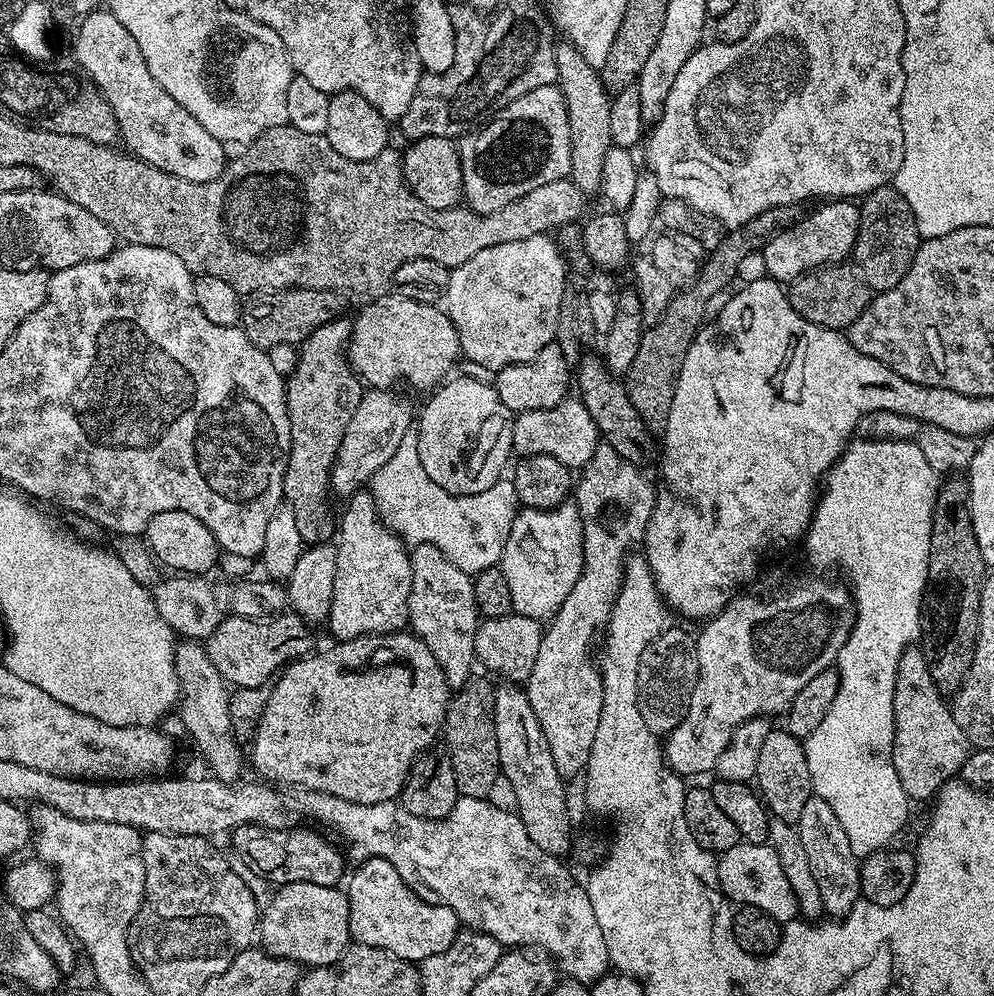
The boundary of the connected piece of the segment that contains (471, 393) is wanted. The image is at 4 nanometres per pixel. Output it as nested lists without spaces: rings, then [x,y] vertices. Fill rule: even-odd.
[[[460,374],[457,380],[449,379],[441,383],[431,393],[432,396],[424,404],[424,409],[418,412],[418,454],[422,458],[422,467],[426,474],[442,490],[446,490],[452,496],[477,496],[490,486],[494,486],[505,475],[504,467],[508,464],[508,455],[513,455],[512,447],[512,422],[514,414],[498,398],[495,387],[484,380],[476,380],[475,375]]]

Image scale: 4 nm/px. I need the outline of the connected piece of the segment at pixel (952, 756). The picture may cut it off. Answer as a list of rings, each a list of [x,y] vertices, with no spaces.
[[[909,646],[898,662],[898,678],[894,686],[894,726],[896,730],[892,743],[892,765],[898,774],[898,782],[902,782],[902,790],[909,801],[931,801],[936,793],[955,777],[952,775],[955,772],[957,775],[963,769],[970,755],[970,741],[962,726],[958,726],[949,701],[936,687],[923,647]]]

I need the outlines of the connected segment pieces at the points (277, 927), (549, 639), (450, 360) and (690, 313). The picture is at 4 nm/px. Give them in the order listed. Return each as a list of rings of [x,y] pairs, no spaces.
[[[294,882],[293,884],[281,884],[275,889],[276,893],[268,900],[268,905],[263,905],[262,911],[258,916],[258,944],[264,951],[270,953],[278,960],[291,960],[297,966],[307,966],[308,968],[322,968],[331,966],[344,955],[350,944],[348,934],[348,923],[350,922],[350,906],[348,897],[339,887],[331,888],[330,886],[314,886],[314,882]]]
[[[601,442],[590,462],[579,473],[580,488],[584,492],[636,493],[632,500],[624,500],[620,505],[611,504],[608,500],[601,502],[602,511],[616,516],[616,520],[609,524],[585,519],[584,568],[570,594],[566,594],[566,602],[562,602],[555,616],[551,617],[540,642],[538,662],[534,662],[534,670],[523,685],[530,710],[534,710],[534,718],[538,718],[542,734],[546,734],[550,754],[554,754],[554,766],[558,766],[558,774],[565,778],[576,776],[579,772],[581,775],[587,769],[594,734],[598,734],[604,687],[599,667],[595,663],[592,665],[588,657],[592,652],[592,639],[599,628],[601,631],[602,626],[607,625],[612,604],[620,592],[628,547],[643,541],[644,531],[656,505],[653,481],[651,484],[640,472],[643,471],[637,465],[629,464],[609,444]]]
[[[395,294],[377,297],[365,304],[368,305],[361,310],[356,320],[353,319],[346,351],[352,369],[369,385],[388,390],[393,387],[395,380],[402,378],[409,380],[416,388],[432,390],[449,375],[447,372],[455,366],[456,359],[458,364],[462,356],[460,336],[447,311],[439,305],[418,303]]]
[[[800,204],[774,206],[758,214],[758,218],[750,218],[750,222],[733,227],[725,235],[724,241],[699,265],[696,281],[689,288],[675,293],[660,321],[645,327],[644,337],[638,346],[638,355],[634,357],[634,362],[626,374],[626,387],[630,394],[630,402],[634,402],[634,410],[638,410],[649,432],[663,433],[666,422],[670,418],[670,402],[674,402],[678,374],[682,370],[682,362],[690,350],[692,340],[709,315],[708,303],[731,280],[737,279],[738,262],[742,262],[746,254],[761,251],[768,241],[782,234],[782,230],[800,221],[802,218],[800,210],[802,210]]]

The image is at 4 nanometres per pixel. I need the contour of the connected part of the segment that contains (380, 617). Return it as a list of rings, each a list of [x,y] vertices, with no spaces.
[[[361,490],[350,497],[348,509],[338,520],[338,539],[335,541],[338,566],[334,570],[334,598],[326,627],[336,635],[337,641],[353,640],[369,634],[399,632],[408,624],[408,599],[412,585],[412,558],[403,540],[387,528],[376,513],[371,495]]]

